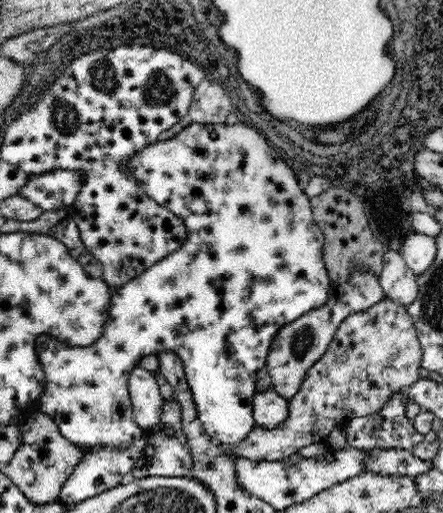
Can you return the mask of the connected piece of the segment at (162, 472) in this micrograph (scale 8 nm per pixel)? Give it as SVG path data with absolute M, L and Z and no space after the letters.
M165 400L163 406L163 414L157 426L147 430L147 442L145 442L145 456L139 458L139 462L135 464L135 470L131 472L131 478L189 478L191 476L191 468L193 468L193 456L191 456L191 448L189 448L189 440L183 432L183 422L181 422L181 404L177 404L175 400Z

